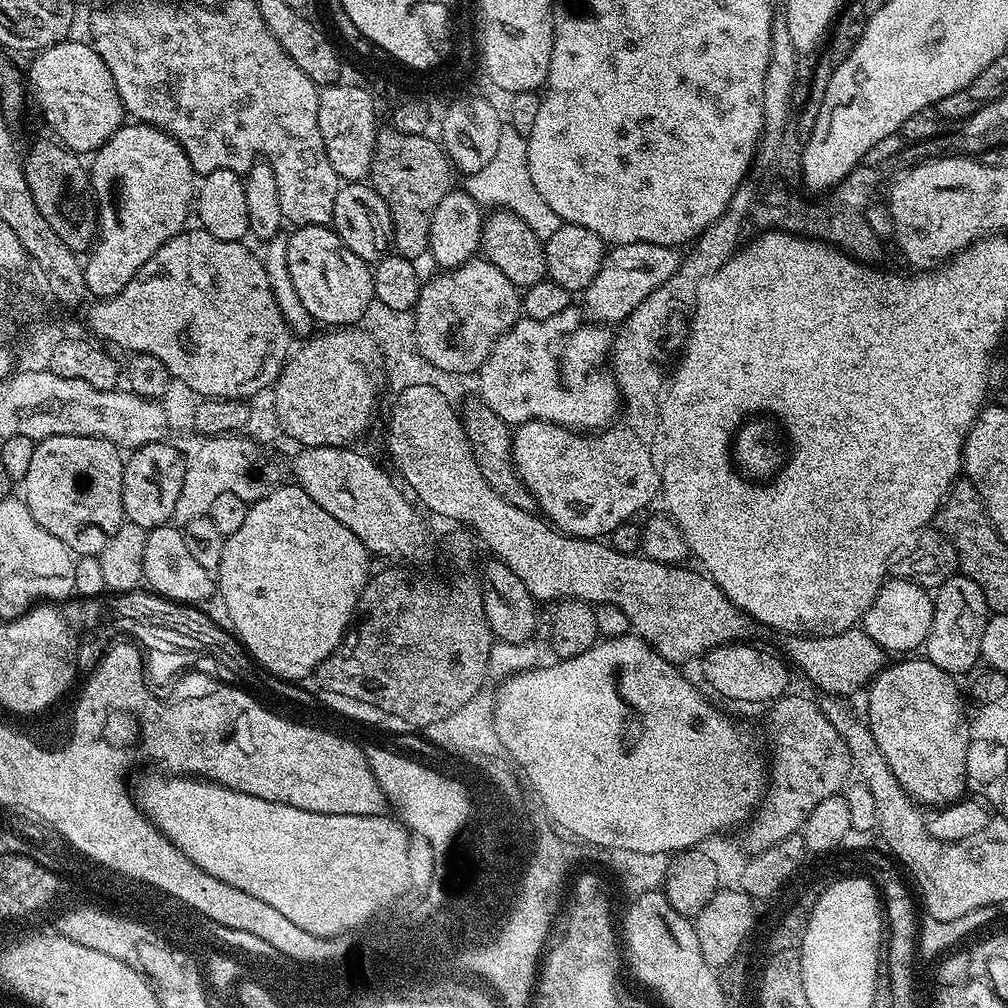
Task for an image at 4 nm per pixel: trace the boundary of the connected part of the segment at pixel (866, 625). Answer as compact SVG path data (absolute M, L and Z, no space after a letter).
M888 578L878 590L872 605L864 611L862 631L885 653L912 654L915 648L920 650L925 647L934 614L933 593L929 589L918 586L912 580Z

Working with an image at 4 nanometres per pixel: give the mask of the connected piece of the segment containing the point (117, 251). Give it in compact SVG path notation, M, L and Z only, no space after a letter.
M139 122L125 123L91 157L90 162L96 167L96 185L94 194L97 203L98 231L96 239L83 261L85 286L93 297L103 298L118 294L134 274L156 251L170 238L185 231L190 216L190 205L194 200L194 173L186 150L178 146L170 134L158 130L149 124Z

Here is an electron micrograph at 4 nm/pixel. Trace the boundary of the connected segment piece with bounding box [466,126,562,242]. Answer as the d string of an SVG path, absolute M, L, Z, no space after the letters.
M511 126L505 127L498 138L498 150L494 153L494 159L482 170L471 173L467 177L466 190L474 202L478 202L488 210L503 210L522 218L530 230L542 242L550 238L560 228L561 221L550 206L546 206L542 194L534 190L534 178L530 178L528 169L528 141L522 134L518 134Z

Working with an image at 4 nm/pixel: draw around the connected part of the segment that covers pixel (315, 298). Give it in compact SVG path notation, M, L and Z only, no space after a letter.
M306 224L297 227L295 231L289 235L286 258L290 261L290 279L294 281L294 290L298 290L298 298L302 298L302 306L306 306L306 310L312 315L313 321L320 323L321 320L324 326L352 326L360 322L360 319L367 314L368 307L373 307L372 268L370 267L369 261L358 258L358 254L354 254L354 250L350 250L350 246L346 246L346 242L342 242L342 238L336 233L335 228L322 224Z

